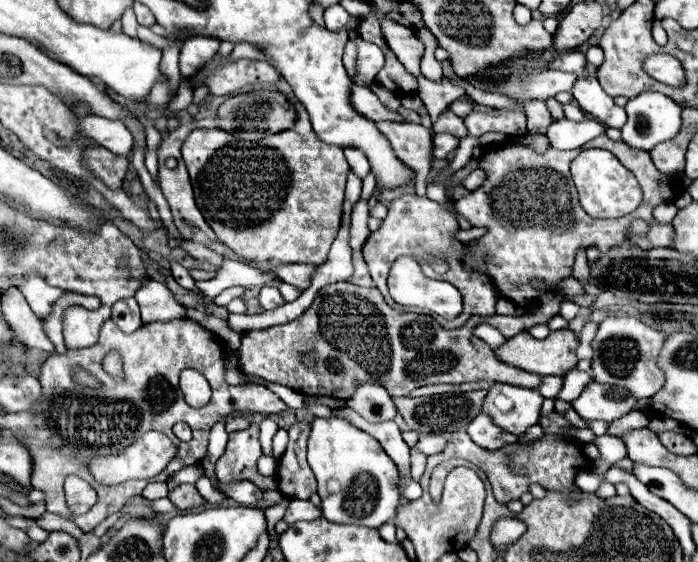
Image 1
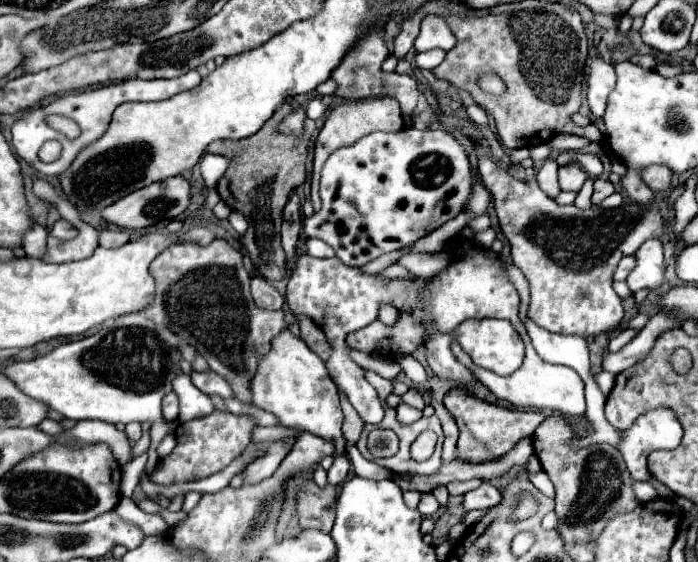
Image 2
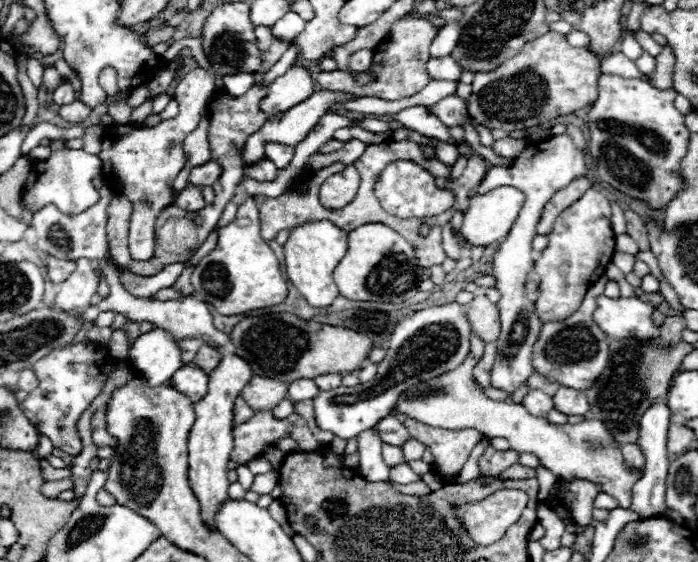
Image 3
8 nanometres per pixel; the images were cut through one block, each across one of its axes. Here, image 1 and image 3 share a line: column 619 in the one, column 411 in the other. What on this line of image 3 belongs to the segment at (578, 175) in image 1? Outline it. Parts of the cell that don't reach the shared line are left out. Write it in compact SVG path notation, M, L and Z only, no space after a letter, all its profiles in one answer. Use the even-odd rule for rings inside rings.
M396 160L390 166L384 168L384 172L380 172L376 184L374 184L374 192L376 198L380 200L382 208L398 218L432 218L438 216L440 212L446 212L448 208L452 208L456 204L456 196L454 192L436 186L436 178L422 168L420 164L412 162L412 160Z

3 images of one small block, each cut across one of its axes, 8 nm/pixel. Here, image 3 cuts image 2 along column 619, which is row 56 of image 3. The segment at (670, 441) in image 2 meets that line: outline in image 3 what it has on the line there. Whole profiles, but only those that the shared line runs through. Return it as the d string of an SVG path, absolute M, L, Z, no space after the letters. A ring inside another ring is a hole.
M444 56L444 58L430 58L428 64L428 74L432 80L450 80L456 82L460 80L460 66L452 56Z

